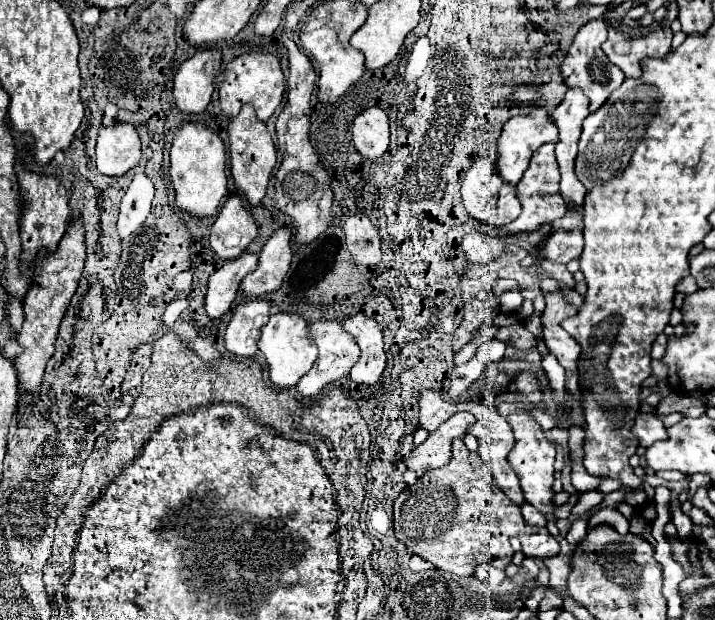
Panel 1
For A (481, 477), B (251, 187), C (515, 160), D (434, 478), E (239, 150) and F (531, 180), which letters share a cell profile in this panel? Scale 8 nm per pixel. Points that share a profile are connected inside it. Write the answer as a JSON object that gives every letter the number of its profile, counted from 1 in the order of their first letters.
{"A":1,"B":2,"C":3,"D":1,"E":2,"F":4}

